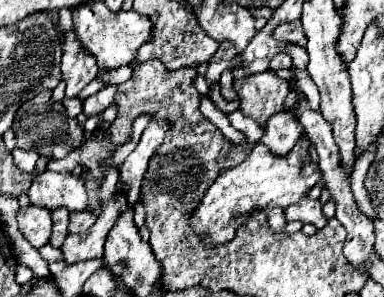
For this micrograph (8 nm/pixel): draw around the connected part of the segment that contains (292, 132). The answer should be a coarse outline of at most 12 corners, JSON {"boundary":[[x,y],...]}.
{"boundary":[[290,112],[266,122],[260,138],[272,154],[286,156],[300,138]]}

